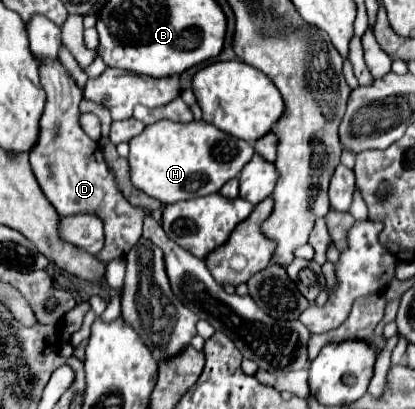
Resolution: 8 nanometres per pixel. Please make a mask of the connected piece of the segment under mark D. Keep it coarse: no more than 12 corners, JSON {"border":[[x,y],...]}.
{"border":[[43,59],[41,139],[29,153],[61,217],[105,223],[97,259],[125,257],[149,209],[117,187],[79,125],[83,95]]}

